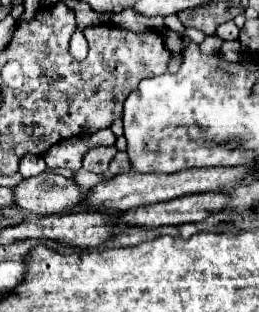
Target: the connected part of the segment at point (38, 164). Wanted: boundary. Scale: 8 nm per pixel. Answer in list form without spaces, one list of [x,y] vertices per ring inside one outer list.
[[[24,156],[20,160],[22,178],[32,178],[32,176],[42,174],[42,172],[46,172],[46,164],[44,164],[42,156]]]

